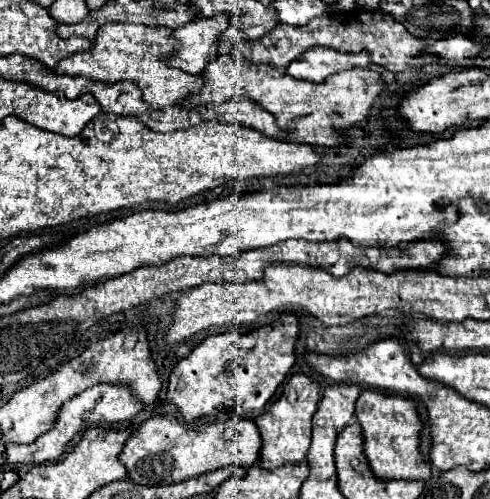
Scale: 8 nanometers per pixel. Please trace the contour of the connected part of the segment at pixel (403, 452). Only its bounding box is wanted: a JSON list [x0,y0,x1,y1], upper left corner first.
[355,389,431,479]

